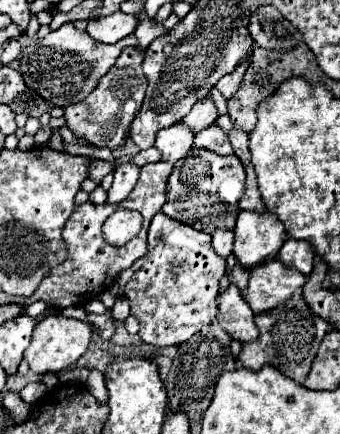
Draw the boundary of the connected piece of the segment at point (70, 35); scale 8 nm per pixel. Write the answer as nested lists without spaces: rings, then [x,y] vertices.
[[[66,22],[58,30],[26,48],[26,54],[20,60],[20,72],[24,76],[24,82],[36,94],[46,98],[54,106],[66,108],[74,102],[82,102],[98,86],[100,78],[112,68],[126,46],[134,46],[132,36],[116,44],[104,44],[94,40],[88,32],[80,32],[74,22]]]

